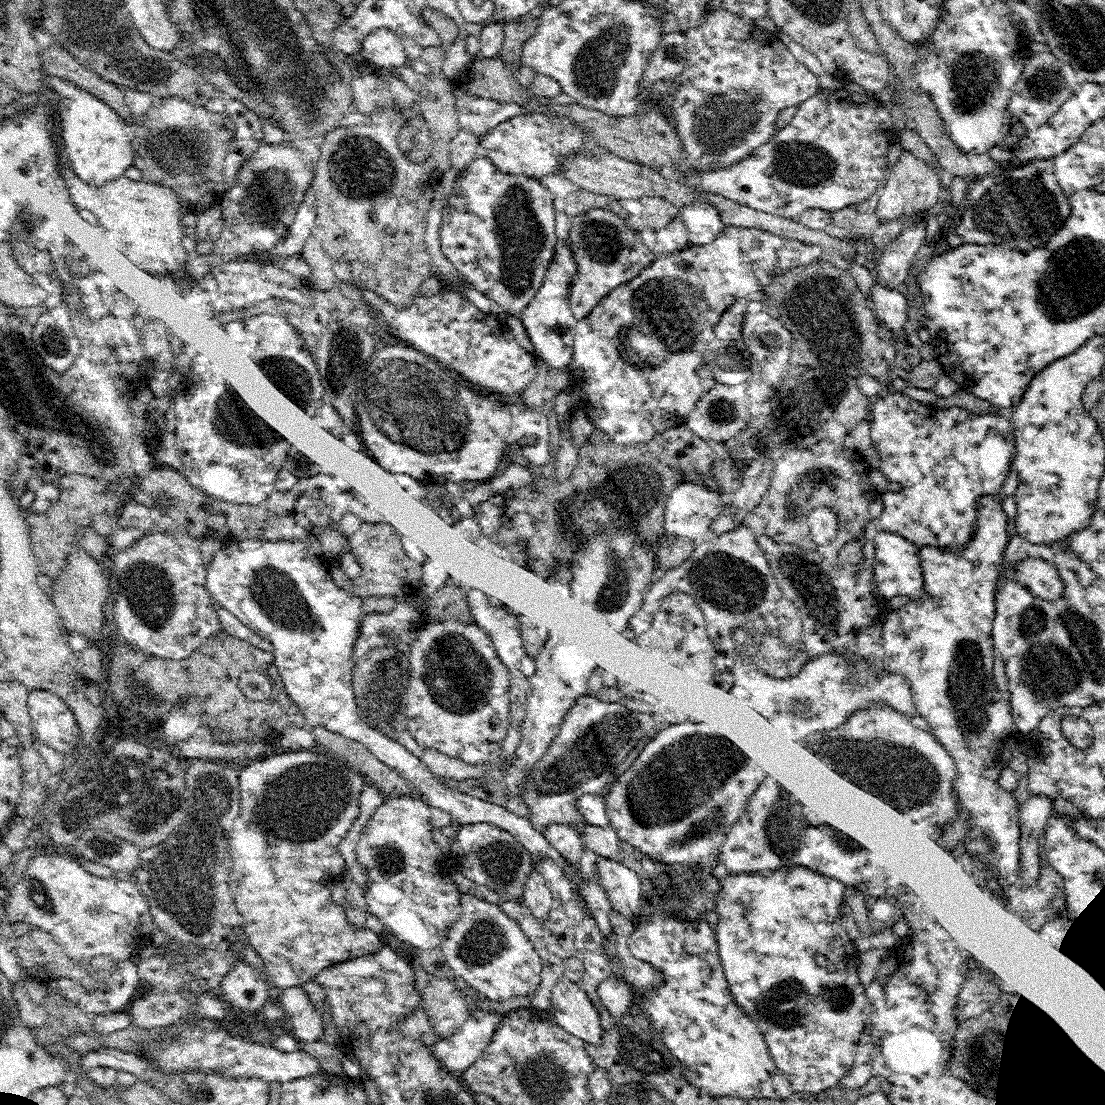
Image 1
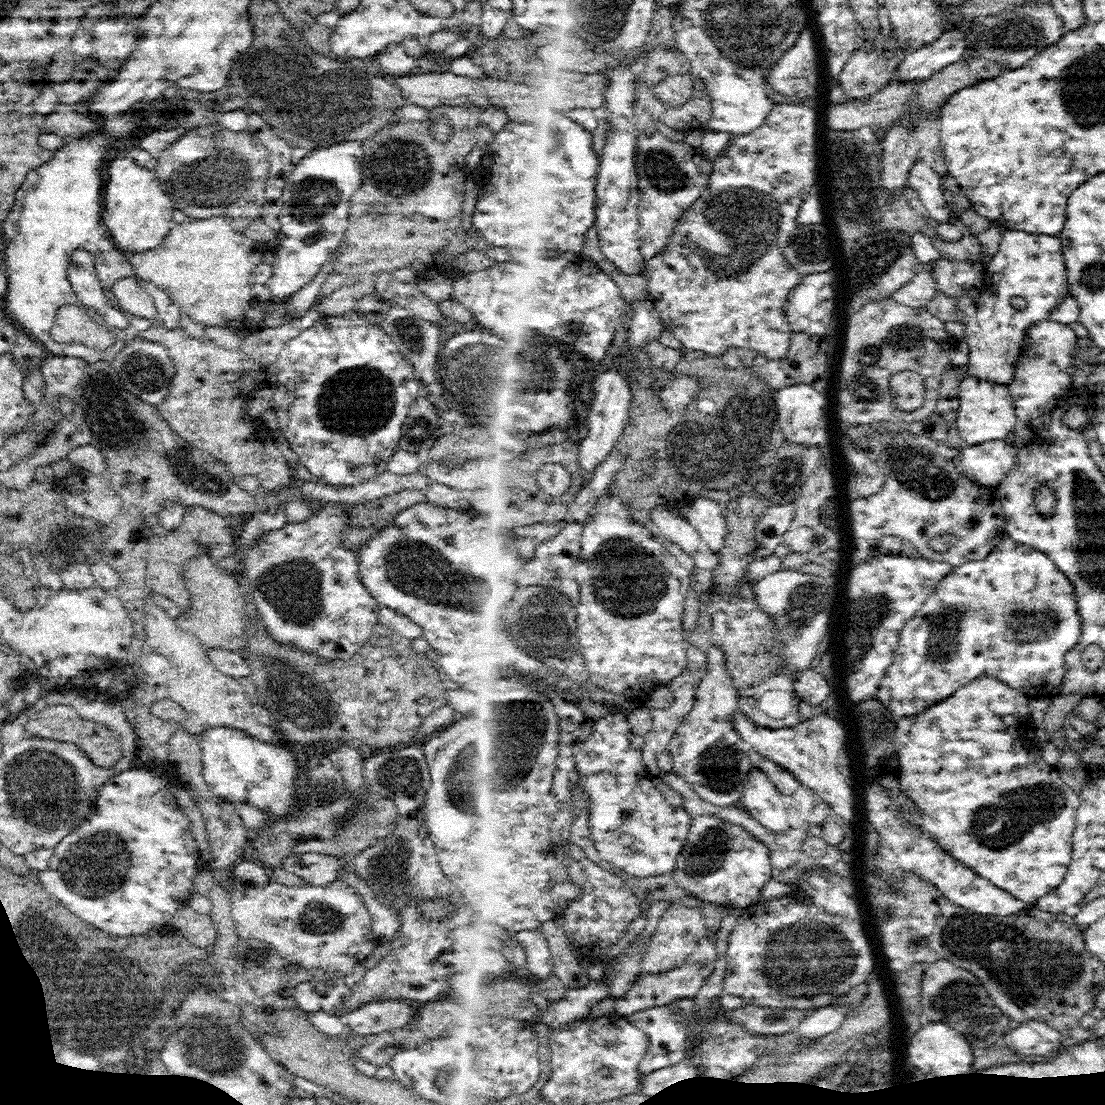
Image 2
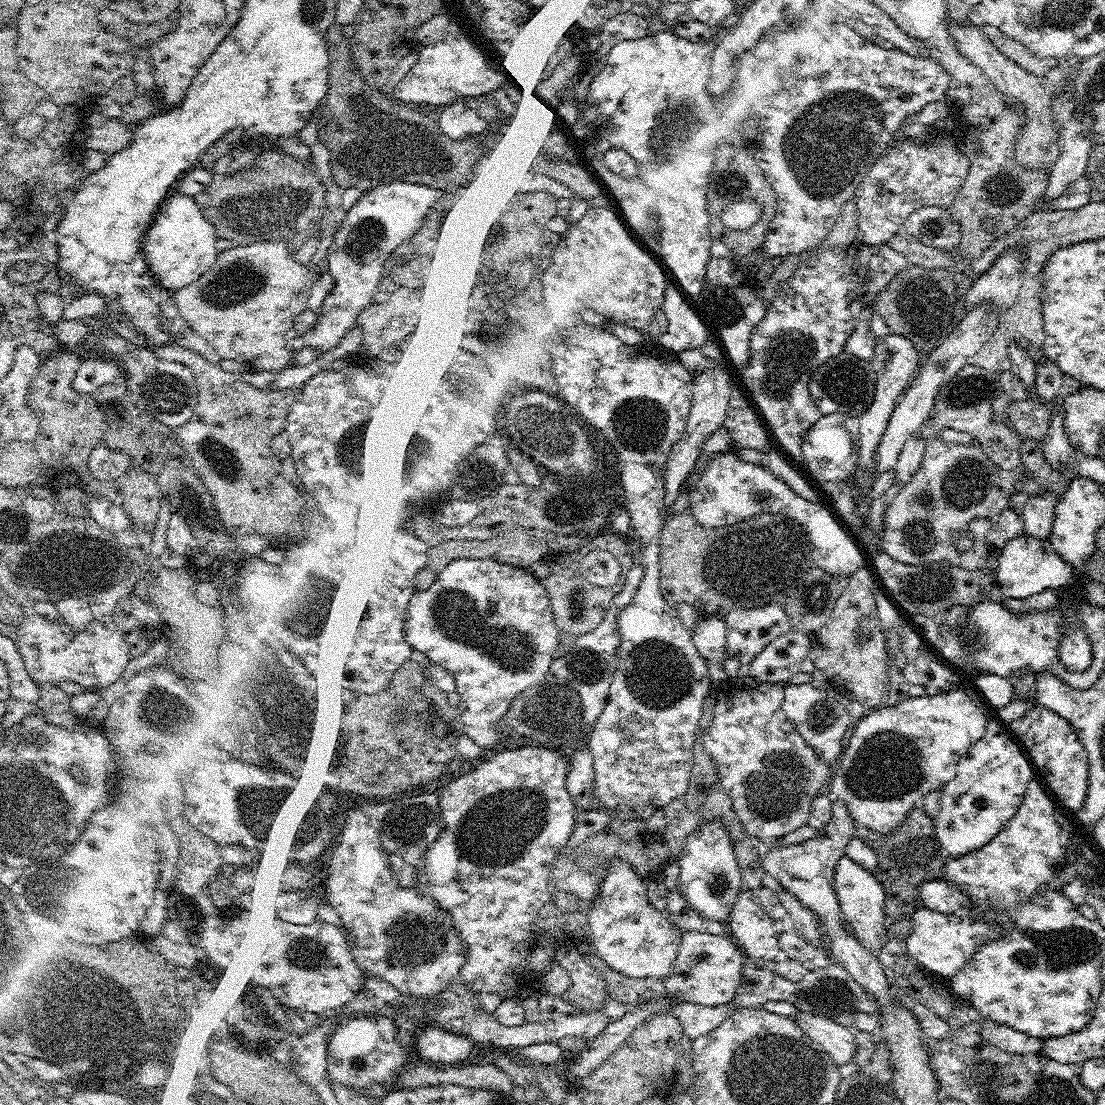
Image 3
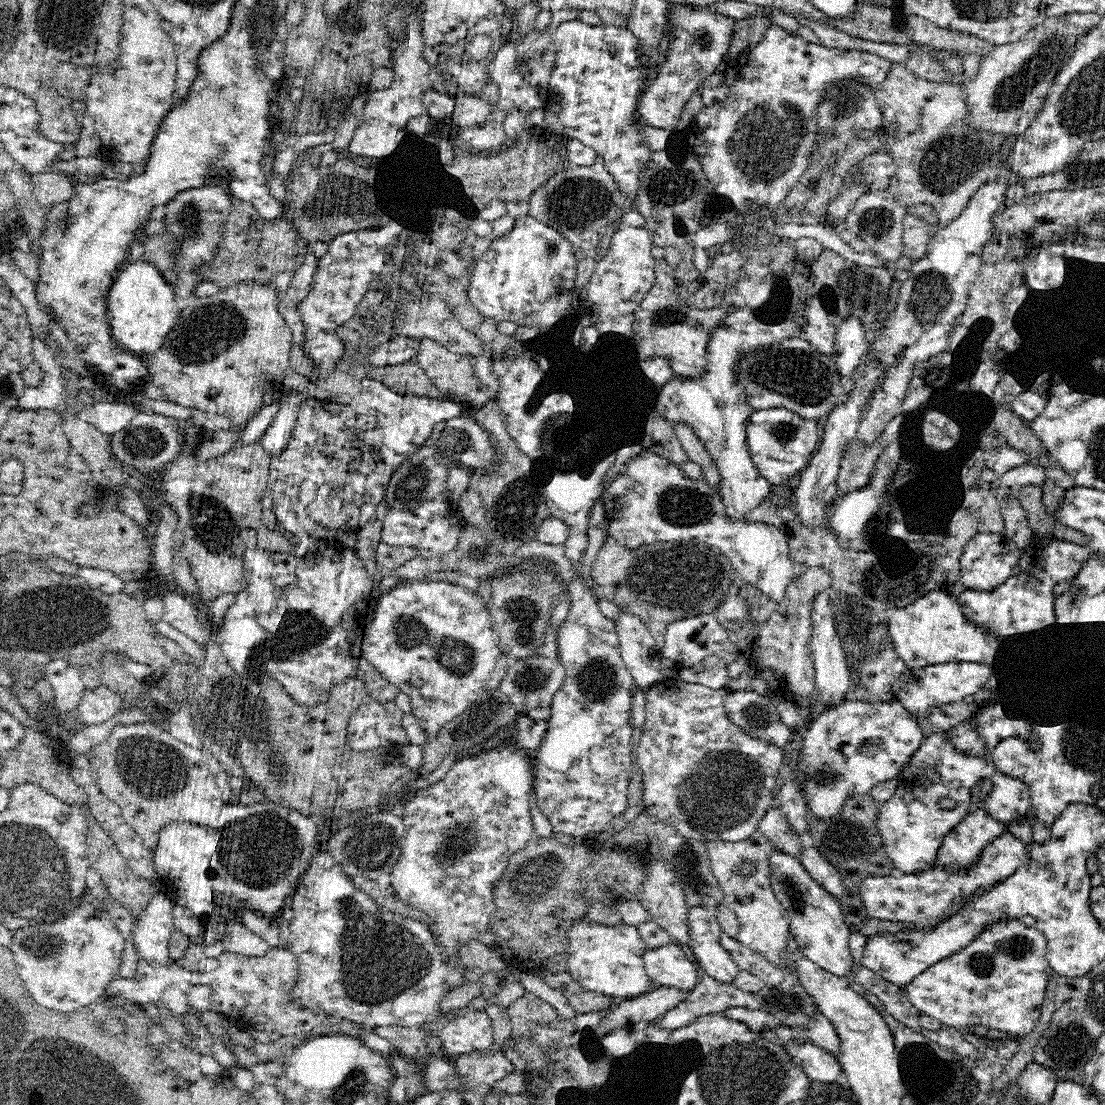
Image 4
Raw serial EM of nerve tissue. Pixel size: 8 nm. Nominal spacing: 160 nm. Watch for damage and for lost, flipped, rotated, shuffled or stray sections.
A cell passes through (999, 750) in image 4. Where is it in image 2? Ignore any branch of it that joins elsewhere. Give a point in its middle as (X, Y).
(1095, 539)

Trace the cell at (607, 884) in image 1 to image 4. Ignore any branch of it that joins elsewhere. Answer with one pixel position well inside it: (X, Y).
(818, 929)

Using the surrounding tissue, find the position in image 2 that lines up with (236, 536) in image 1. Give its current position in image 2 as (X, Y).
(363, 526)

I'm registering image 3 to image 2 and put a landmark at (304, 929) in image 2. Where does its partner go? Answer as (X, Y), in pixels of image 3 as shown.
(286, 963)

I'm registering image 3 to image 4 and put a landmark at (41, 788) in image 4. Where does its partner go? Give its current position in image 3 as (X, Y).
(57, 736)

